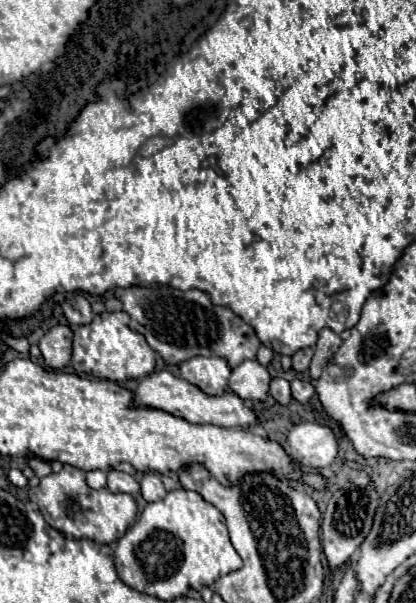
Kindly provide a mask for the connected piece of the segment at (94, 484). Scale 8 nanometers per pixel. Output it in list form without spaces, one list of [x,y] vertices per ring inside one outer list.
[[[91,470],[91,472],[87,472],[87,484],[95,490],[103,488],[107,484],[107,474],[103,470]]]

